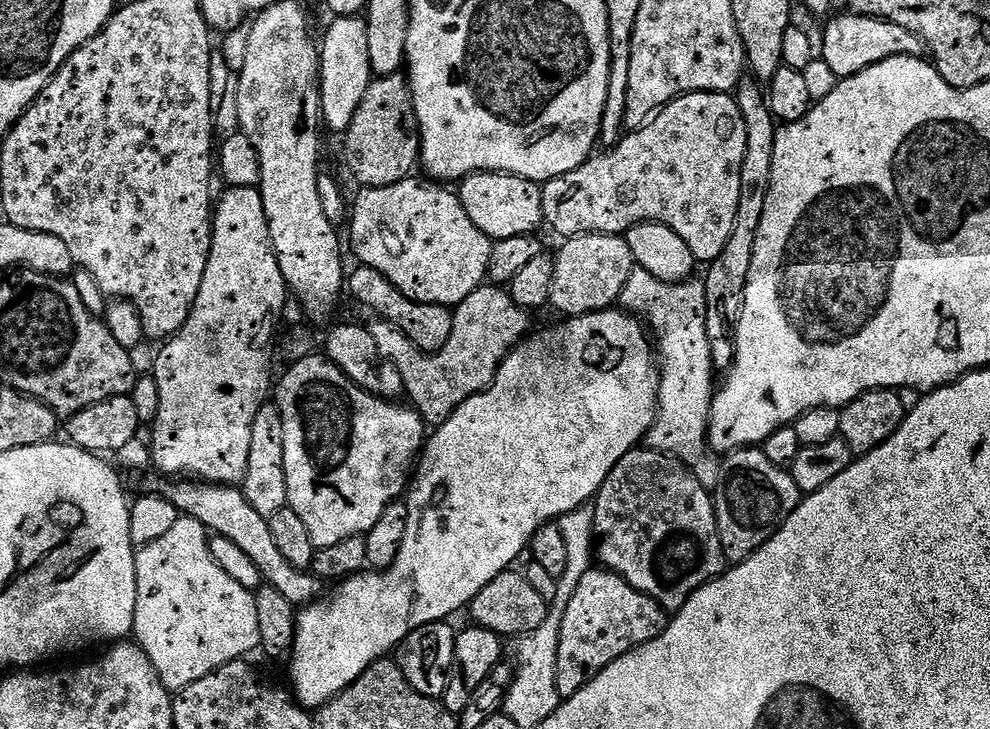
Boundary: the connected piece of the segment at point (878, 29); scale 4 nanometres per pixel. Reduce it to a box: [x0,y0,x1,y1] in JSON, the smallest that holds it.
[818,14,922,80]

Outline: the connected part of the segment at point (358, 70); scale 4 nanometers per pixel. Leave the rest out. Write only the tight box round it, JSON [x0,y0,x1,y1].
[320,16,374,134]

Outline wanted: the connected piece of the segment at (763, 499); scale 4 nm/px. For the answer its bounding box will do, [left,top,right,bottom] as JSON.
[714,447,802,564]

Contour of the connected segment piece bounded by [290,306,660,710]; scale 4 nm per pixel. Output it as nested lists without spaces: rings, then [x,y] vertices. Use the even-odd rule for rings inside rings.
[[[616,306],[605,308],[603,312],[574,316],[563,322],[565,324],[560,324],[557,328],[548,328],[545,332],[533,331],[531,335],[521,340],[509,356],[500,363],[500,369],[493,378],[492,385],[479,392],[477,396],[462,402],[462,406],[454,410],[452,417],[446,423],[439,425],[433,431],[436,432],[433,436],[431,433],[427,437],[414,469],[414,479],[406,492],[408,506],[406,535],[402,537],[398,558],[394,558],[392,565],[383,570],[365,570],[357,576],[351,576],[349,580],[341,580],[333,587],[336,589],[328,597],[325,595],[299,609],[296,617],[296,637],[290,653],[290,661],[292,660],[290,688],[297,701],[305,708],[319,710],[323,704],[328,704],[338,693],[349,688],[370,665],[377,660],[385,659],[389,653],[399,648],[414,630],[427,624],[447,621],[452,618],[448,616],[454,615],[459,608],[467,609],[478,594],[478,590],[482,590],[482,586],[494,582],[498,574],[509,571],[519,561],[520,555],[531,545],[532,535],[539,530],[541,524],[559,521],[560,517],[585,507],[599,494],[599,488],[606,480],[606,476],[614,470],[620,459],[645,439],[656,420],[660,382],[658,356],[645,325],[635,315]]]

